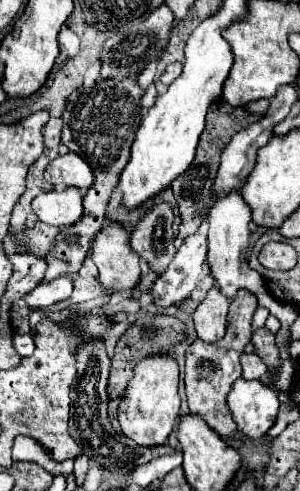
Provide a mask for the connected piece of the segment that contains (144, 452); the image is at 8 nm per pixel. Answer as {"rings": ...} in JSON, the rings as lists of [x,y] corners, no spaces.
{"rings":[[[94,339],[94,341],[82,341],[80,347],[76,349],[76,381],[72,385],[72,405],[70,405],[70,435],[76,439],[76,443],[82,447],[84,455],[88,455],[94,463],[98,463],[100,467],[104,467],[110,473],[118,473],[118,475],[128,475],[130,471],[134,471],[138,465],[148,463],[152,457],[158,455],[166,455],[172,453],[174,449],[164,443],[158,447],[144,447],[144,445],[136,445],[134,441],[130,441],[124,435],[118,435],[106,415],[106,407],[108,407],[108,397],[106,397],[106,385],[108,385],[108,371],[110,371],[110,357],[106,355],[106,347],[104,341]]]}

